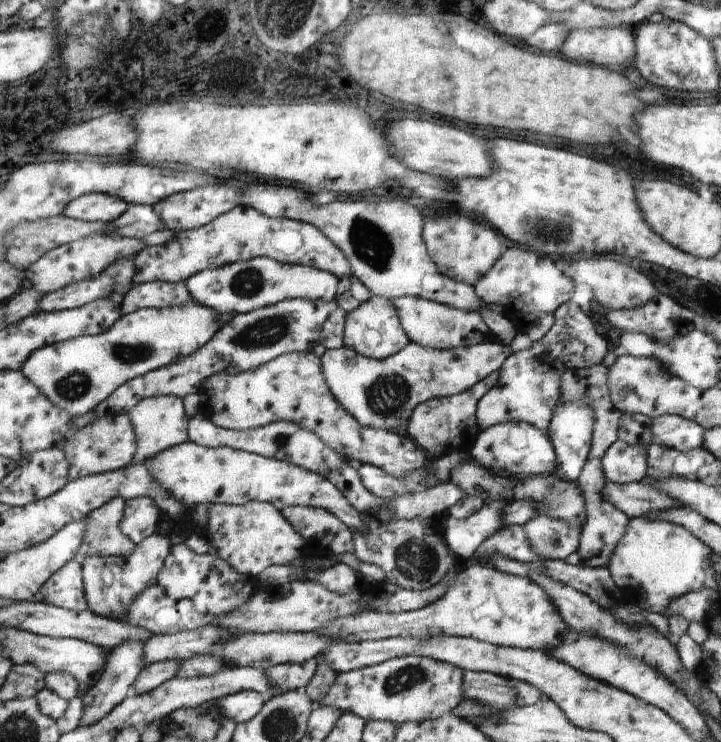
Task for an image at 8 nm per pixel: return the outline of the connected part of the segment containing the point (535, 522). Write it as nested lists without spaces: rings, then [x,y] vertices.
[[[537,514],[522,528],[541,559],[564,560],[572,552],[577,552],[580,545],[582,527],[562,522],[562,519]]]

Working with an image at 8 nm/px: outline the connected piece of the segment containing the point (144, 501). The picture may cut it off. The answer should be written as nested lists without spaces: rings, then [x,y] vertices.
[[[134,497],[125,500],[122,518],[118,523],[125,537],[135,545],[150,536],[148,526],[148,497]]]

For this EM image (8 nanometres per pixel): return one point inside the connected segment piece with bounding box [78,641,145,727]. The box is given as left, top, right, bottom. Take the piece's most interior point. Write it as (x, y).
(125, 663)

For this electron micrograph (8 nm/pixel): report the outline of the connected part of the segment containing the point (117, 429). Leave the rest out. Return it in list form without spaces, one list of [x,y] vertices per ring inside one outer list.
[[[127,413],[107,414],[78,429],[72,440],[67,440],[62,452],[69,464],[70,481],[88,475],[124,469],[131,464],[137,449],[134,429]]]

